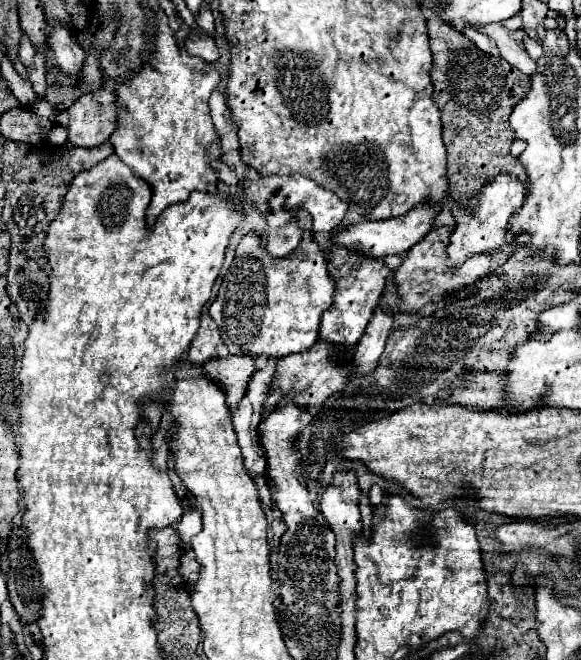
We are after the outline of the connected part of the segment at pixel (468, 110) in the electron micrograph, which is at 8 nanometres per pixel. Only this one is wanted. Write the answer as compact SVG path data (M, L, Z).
M431 14L427 20L429 46L433 52L433 100L441 110L443 142L449 162L449 184L453 200L467 204L473 214L477 208L477 190L487 186L497 174L511 174L529 186L529 176L523 164L511 156L509 146L513 142L513 130L509 116L519 100L527 96L531 86L529 76L511 68L501 56L487 56L479 52L465 34L439 24L439 16Z

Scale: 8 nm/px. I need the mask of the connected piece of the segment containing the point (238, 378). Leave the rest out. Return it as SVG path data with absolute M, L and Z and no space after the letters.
M251 356L213 358L203 364L203 374L225 392L227 408L231 414L235 414L239 400L245 396L247 382L253 372L255 370Z

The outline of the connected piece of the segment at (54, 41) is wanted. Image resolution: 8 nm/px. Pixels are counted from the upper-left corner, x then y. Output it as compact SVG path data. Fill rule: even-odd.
M59 28L59 32L49 32L51 36L51 50L55 54L57 66L67 74L67 76L79 76L83 70L83 60L85 52L79 48L75 36L71 30Z

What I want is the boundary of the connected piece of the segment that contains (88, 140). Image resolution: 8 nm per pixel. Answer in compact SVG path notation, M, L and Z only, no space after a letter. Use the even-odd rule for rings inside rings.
M107 90L83 94L69 108L69 116L69 142L99 146L115 130L115 94Z

